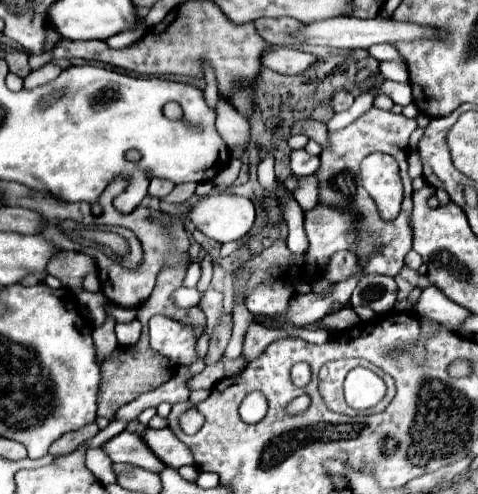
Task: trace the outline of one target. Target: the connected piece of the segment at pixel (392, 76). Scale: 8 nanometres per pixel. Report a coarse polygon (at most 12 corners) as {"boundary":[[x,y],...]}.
{"boundary":[[380,62],[386,80],[408,82],[404,62]]}

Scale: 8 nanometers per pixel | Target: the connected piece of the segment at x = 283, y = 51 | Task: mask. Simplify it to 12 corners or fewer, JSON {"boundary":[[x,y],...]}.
{"boundary":[[276,48],[260,56],[278,74],[300,74],[316,56],[298,48]]}

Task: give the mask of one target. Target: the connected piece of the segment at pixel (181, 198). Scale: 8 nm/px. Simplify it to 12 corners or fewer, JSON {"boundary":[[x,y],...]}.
{"boundary":[[176,184],[166,198],[174,204],[194,196],[196,184]]}

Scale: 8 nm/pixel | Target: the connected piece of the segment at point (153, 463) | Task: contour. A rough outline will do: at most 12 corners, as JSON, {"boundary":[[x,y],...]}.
{"boundary":[[132,432],[110,438],[102,450],[112,462],[156,472],[162,462]]}

